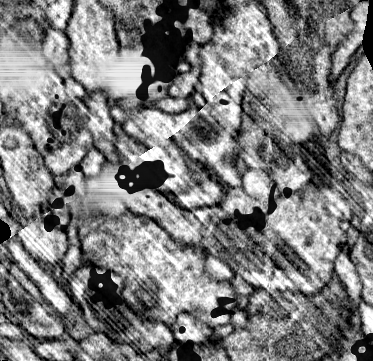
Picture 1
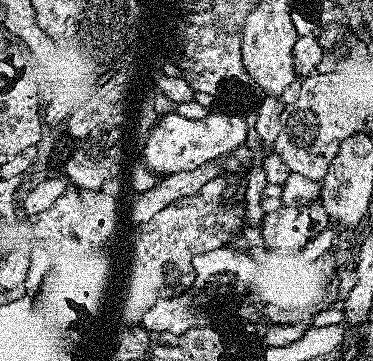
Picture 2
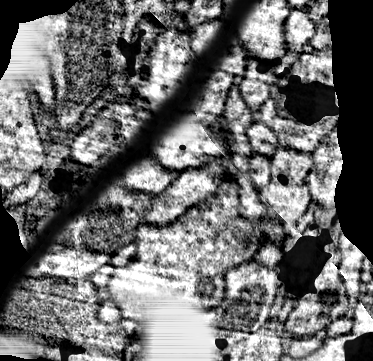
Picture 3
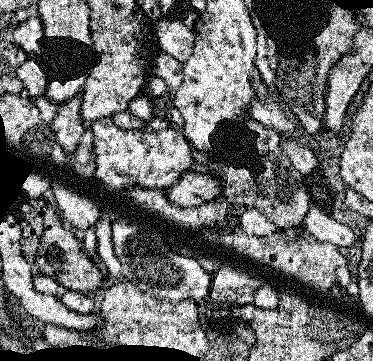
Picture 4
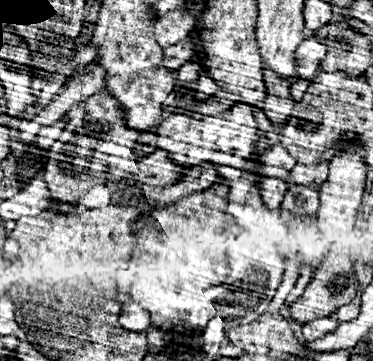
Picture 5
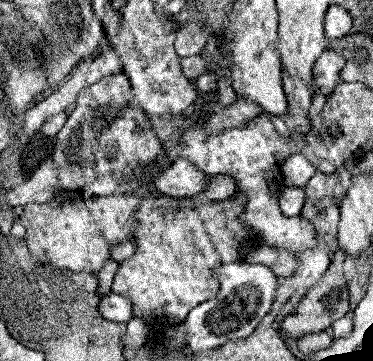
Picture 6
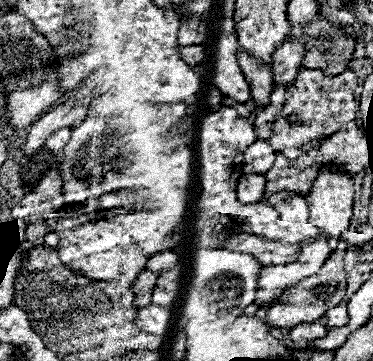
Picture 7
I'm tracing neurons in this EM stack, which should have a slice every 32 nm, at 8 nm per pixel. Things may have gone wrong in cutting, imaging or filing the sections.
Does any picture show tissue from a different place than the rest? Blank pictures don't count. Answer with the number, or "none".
none

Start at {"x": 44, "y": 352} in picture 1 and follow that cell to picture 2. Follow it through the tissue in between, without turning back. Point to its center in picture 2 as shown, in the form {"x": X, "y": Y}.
{"x": 280, "y": 335}

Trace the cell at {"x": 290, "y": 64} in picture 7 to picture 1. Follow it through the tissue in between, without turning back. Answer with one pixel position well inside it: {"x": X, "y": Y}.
{"x": 54, "y": 46}

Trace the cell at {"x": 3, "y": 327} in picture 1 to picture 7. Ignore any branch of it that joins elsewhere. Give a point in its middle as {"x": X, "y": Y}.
{"x": 338, "y": 316}

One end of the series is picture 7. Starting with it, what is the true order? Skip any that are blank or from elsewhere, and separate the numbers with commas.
7, 6, 5, 4, 3, 2, 1

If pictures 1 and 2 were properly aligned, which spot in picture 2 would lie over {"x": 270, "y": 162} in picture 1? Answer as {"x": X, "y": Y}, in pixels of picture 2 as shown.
{"x": 109, "y": 156}

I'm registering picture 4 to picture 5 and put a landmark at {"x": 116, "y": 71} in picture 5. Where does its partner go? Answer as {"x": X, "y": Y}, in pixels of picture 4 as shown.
{"x": 231, "y": 85}

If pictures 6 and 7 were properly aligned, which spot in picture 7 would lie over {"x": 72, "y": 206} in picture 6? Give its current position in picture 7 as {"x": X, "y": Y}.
{"x": 105, "y": 219}

